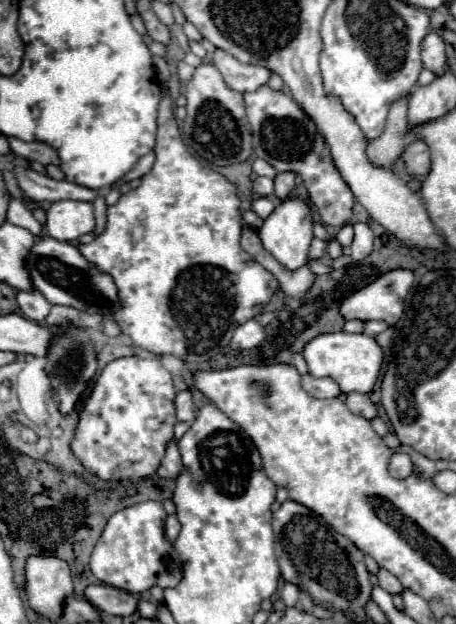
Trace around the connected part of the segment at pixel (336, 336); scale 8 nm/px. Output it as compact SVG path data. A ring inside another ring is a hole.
M345 331L339 333L327 333L319 335L313 341L309 341L303 349L303 357L307 361L309 373L313 377L331 377L339 383L343 393L369 393L375 387L375 381L381 371L383 363L383 349L377 345L375 339L367 335L351 335Z

